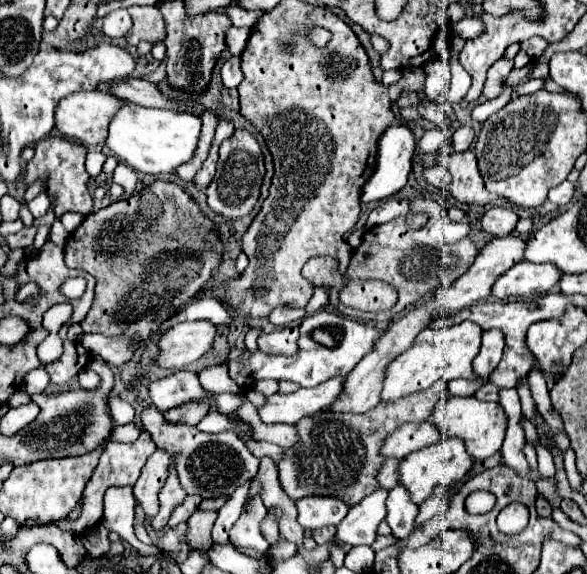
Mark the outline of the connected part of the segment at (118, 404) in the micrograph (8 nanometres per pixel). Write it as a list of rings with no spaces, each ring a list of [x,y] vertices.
[[[109,397],[109,409],[111,409],[115,425],[131,423],[133,417],[135,417],[135,409],[129,403],[125,403],[125,401],[117,399],[117,397]]]

